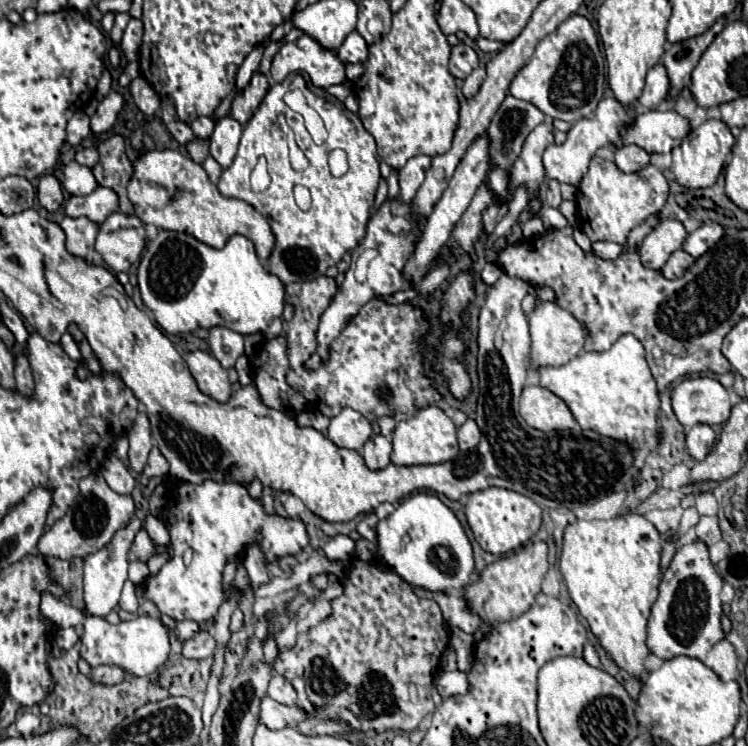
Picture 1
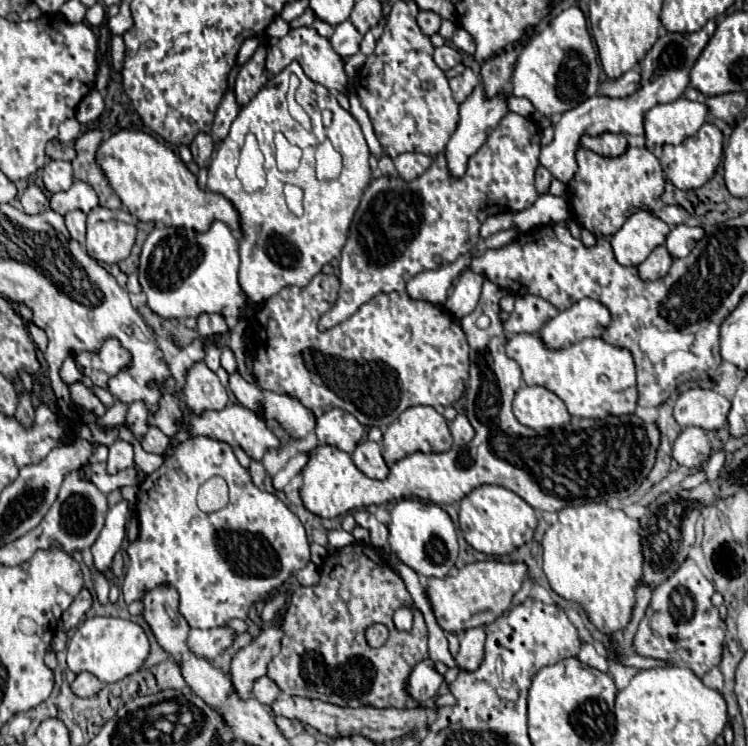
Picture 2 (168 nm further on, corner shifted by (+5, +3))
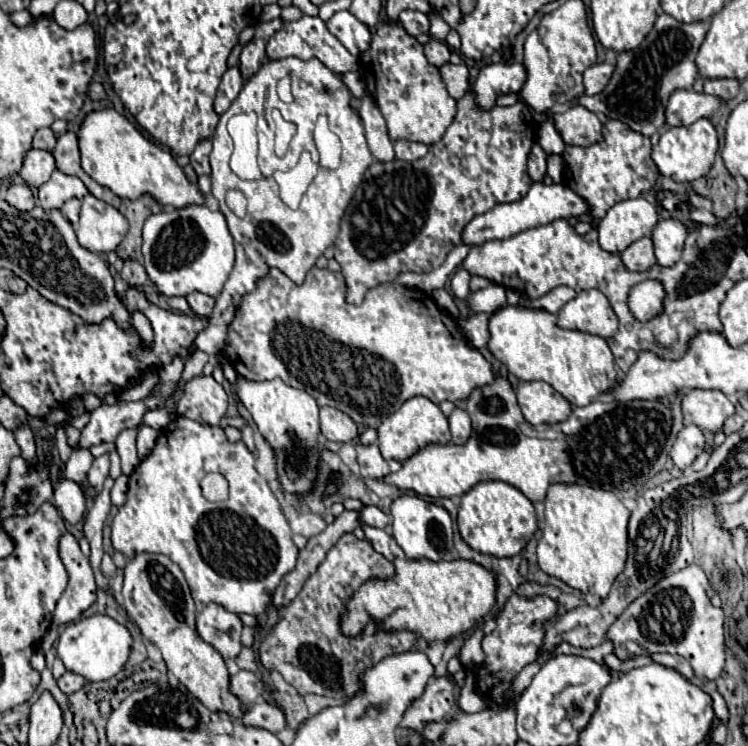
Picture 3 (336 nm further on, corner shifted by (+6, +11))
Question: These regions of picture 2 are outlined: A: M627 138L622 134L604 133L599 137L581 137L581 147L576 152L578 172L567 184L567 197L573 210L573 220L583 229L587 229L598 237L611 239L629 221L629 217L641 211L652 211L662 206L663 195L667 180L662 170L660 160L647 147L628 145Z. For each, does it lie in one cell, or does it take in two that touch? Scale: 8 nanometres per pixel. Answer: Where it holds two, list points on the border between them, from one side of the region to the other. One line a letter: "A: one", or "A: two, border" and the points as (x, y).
A: two, border (628, 145), (623, 153), (615, 157), (602, 156), (589, 148), (581, 146)

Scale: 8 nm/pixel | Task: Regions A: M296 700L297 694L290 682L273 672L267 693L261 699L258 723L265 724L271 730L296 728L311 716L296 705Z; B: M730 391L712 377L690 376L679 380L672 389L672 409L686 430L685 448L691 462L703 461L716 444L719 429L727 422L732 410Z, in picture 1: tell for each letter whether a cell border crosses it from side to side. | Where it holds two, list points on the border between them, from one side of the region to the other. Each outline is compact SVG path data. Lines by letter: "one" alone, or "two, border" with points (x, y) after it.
A: two, border (265, 695), (281, 703), (295, 705)
B: two, border (686, 428), (696, 423), (707, 423), (716, 428)

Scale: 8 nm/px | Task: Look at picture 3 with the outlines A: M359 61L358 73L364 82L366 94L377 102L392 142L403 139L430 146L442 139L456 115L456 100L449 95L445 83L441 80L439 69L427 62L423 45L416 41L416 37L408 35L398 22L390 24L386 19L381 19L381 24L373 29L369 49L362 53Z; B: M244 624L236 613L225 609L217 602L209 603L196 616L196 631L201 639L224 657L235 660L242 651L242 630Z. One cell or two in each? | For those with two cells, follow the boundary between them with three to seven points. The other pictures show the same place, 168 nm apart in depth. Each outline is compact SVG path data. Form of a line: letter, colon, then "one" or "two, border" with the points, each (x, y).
A: one
B: one

